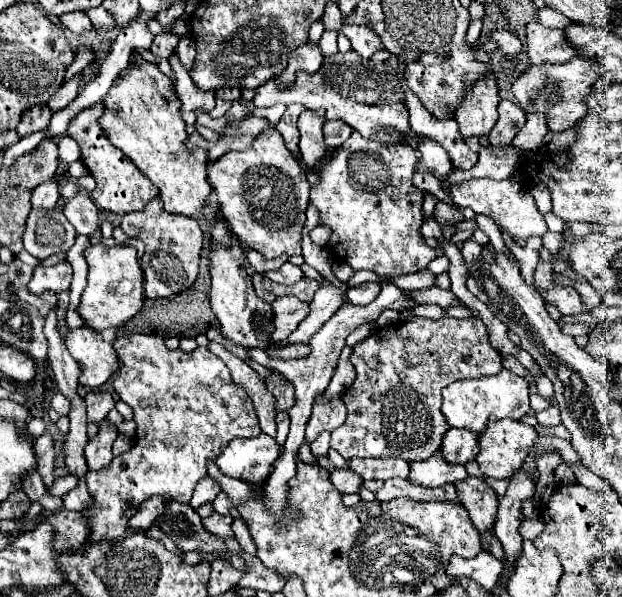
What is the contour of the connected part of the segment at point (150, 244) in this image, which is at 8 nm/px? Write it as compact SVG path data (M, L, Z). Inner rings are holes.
M155 197L143 213L129 213L121 221L127 237L137 237L145 243L143 271L145 271L145 297L159 299L189 289L199 275L199 257L203 249L203 231L199 223L185 215L171 215L161 207Z

